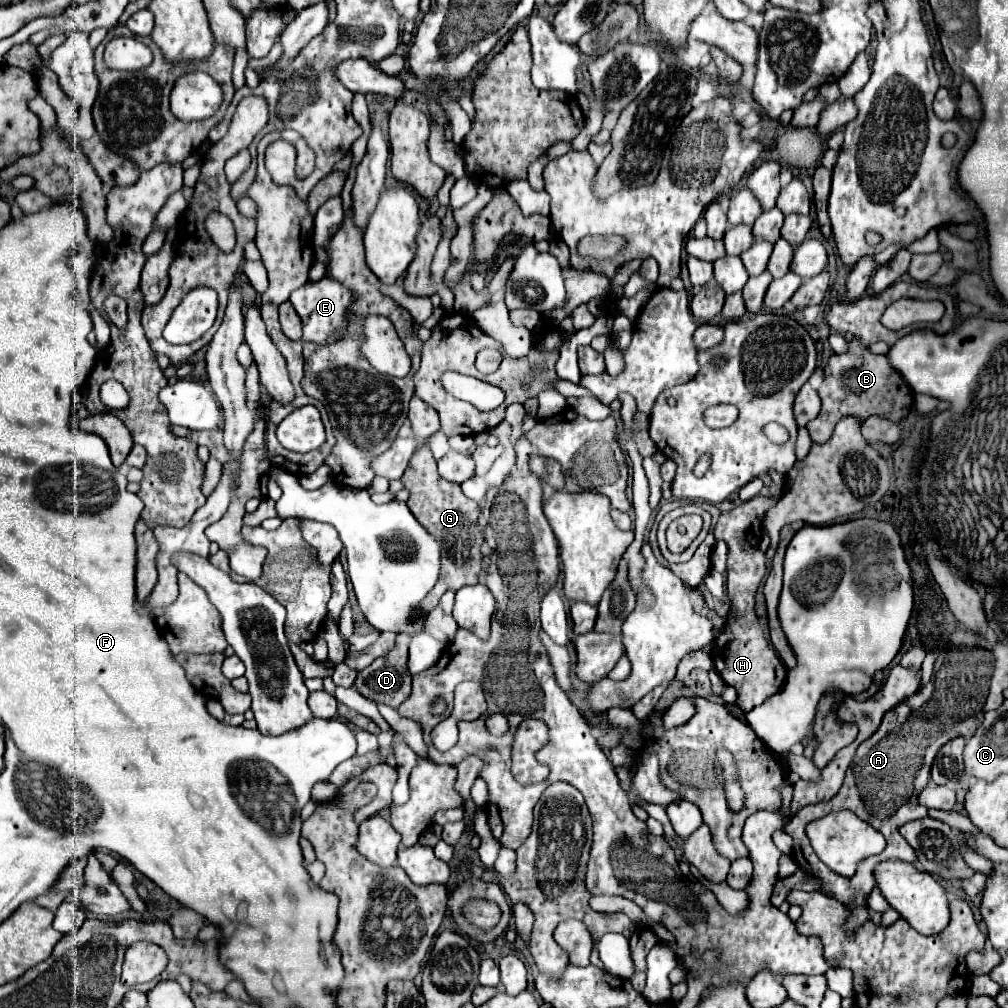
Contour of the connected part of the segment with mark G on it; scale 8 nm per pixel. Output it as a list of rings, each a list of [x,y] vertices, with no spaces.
[[[421,448],[415,452],[413,460],[409,462],[409,468],[405,470],[401,478],[403,486],[409,490],[407,506],[413,512],[413,516],[419,520],[419,524],[435,536],[435,540],[441,544],[441,574],[439,580],[423,600],[421,600],[421,614],[427,616],[437,604],[439,598],[447,590],[459,590],[467,584],[477,584],[477,576],[483,572],[483,554],[481,546],[485,542],[483,530],[479,528],[479,516],[481,508],[475,500],[467,498],[461,492],[459,484],[449,484],[443,480],[437,472],[437,462],[431,456],[429,448]]]

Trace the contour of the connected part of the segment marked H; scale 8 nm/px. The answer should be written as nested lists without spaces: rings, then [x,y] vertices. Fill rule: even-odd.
[[[755,496],[749,502],[743,502],[733,510],[723,512],[715,526],[716,540],[723,540],[729,546],[727,596],[729,596],[735,624],[727,626],[715,638],[711,648],[711,658],[713,658],[713,668],[719,672],[723,682],[737,690],[737,706],[743,712],[753,710],[755,706],[769,700],[773,694],[781,692],[787,678],[787,668],[781,664],[781,658],[777,656],[771,642],[765,638],[759,620],[755,616],[755,592],[767,572],[765,552],[759,550],[761,536],[763,536],[763,518],[767,510],[773,508],[775,504],[777,502],[769,496]]]

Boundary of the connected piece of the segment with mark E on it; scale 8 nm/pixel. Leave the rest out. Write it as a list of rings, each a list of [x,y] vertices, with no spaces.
[[[323,276],[321,280],[307,280],[303,286],[291,292],[289,302],[297,310],[303,320],[303,338],[301,342],[313,342],[317,346],[339,342],[341,336],[347,336],[347,314],[349,306],[355,302],[355,292],[349,290],[345,284],[331,276]]]

